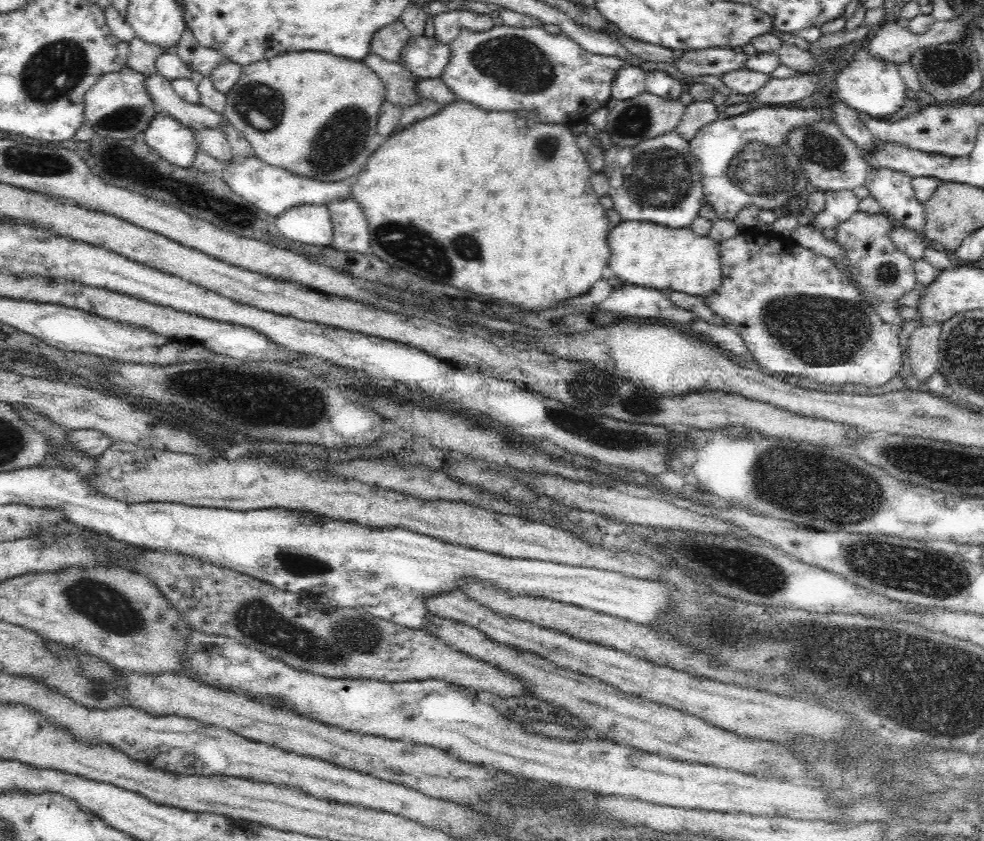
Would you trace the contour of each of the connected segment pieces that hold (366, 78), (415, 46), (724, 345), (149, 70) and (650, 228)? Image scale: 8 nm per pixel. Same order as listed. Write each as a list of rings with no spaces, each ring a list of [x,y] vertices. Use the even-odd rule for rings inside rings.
[[[290,52],[272,60],[254,62],[242,68],[242,76],[226,96],[224,118],[246,136],[256,158],[274,168],[284,168],[302,178],[322,182],[346,180],[366,166],[372,144],[378,144],[378,112],[386,102],[386,88],[380,76],[364,62],[324,52]]]
[[[416,36],[402,48],[402,66],[412,72],[418,80],[440,78],[446,64],[452,58],[450,46],[438,42],[436,38]]]
[[[694,320],[688,324],[688,328],[694,334],[700,334],[704,338],[710,338],[714,344],[718,344],[718,350],[722,350],[724,354],[728,354],[730,358],[736,360],[752,360],[752,354],[748,352],[744,340],[740,334],[736,334],[736,330],[732,326],[714,326],[706,320]]]
[[[132,38],[130,40],[130,52],[128,52],[128,66],[138,72],[138,74],[144,74],[146,78],[156,74],[156,58],[160,58],[162,54],[166,52],[172,52],[176,50],[178,44],[174,48],[162,48],[162,46],[154,46],[154,44],[148,44],[140,38]]]
[[[622,222],[608,234],[612,272],[628,286],[644,286],[662,290],[674,290],[690,296],[710,296],[724,280],[718,242],[706,236],[696,236],[690,228],[672,230],[654,222]]]

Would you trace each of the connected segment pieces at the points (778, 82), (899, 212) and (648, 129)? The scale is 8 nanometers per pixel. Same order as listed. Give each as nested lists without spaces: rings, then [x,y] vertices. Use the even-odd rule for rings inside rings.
[[[798,76],[798,78],[772,78],[754,94],[756,106],[792,106],[798,100],[806,100],[818,92],[820,76]]]
[[[868,168],[864,186],[870,190],[870,198],[876,198],[884,208],[884,214],[906,230],[924,234],[926,212],[924,202],[918,202],[912,176],[906,172],[896,172],[890,168]]]
[[[638,94],[636,98],[626,100],[626,102],[618,102],[612,108],[604,132],[610,134],[614,146],[634,148],[640,142],[646,142],[646,140],[664,136],[668,132],[674,132],[682,120],[682,116],[684,116],[684,110],[686,110],[686,106],[680,100],[664,100],[664,98],[654,96],[654,94]]]

